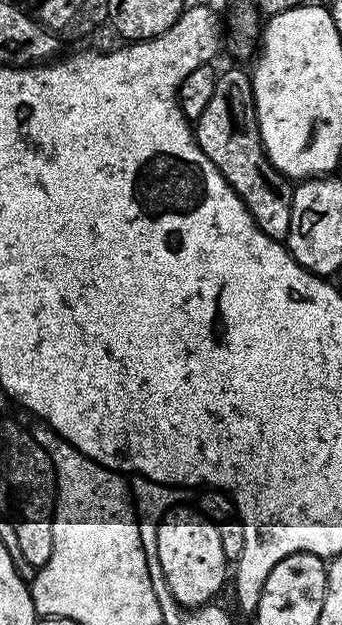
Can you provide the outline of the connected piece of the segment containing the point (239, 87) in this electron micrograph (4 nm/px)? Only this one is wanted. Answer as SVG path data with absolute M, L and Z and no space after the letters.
M228 70L219 75L206 112L195 119L196 143L210 156L210 164L222 172L222 176L238 192L246 204L250 216L266 236L284 242L290 232L290 208L292 207L293 183L278 173L270 164L260 139L256 119L256 105L252 91L252 75L245 70Z

